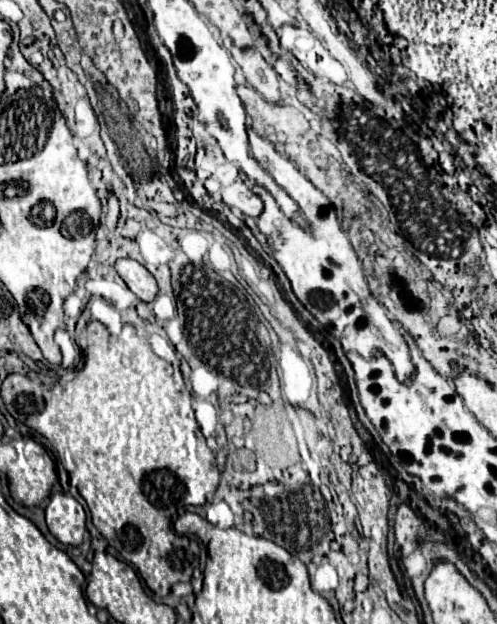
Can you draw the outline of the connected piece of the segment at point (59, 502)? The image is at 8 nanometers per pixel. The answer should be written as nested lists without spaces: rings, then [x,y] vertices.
[[[56,493],[46,507],[46,523],[60,543],[80,545],[86,531],[86,513],[72,495]]]

